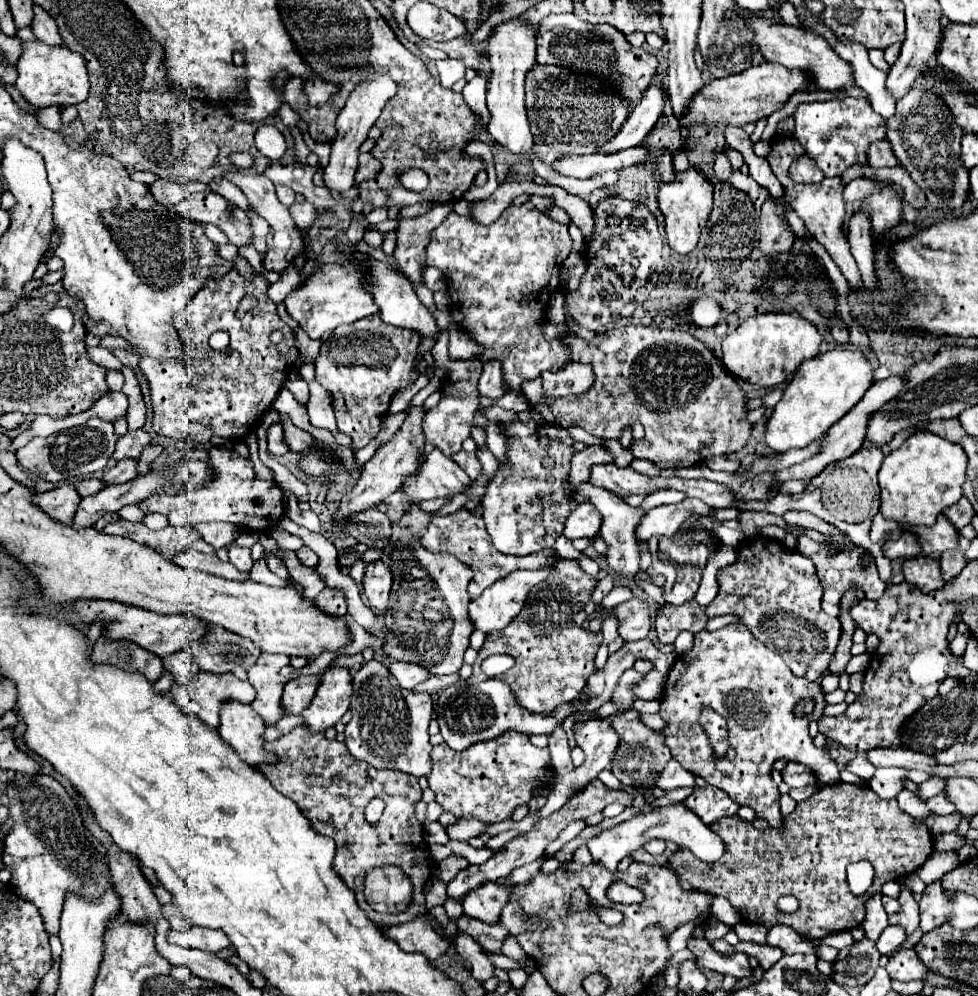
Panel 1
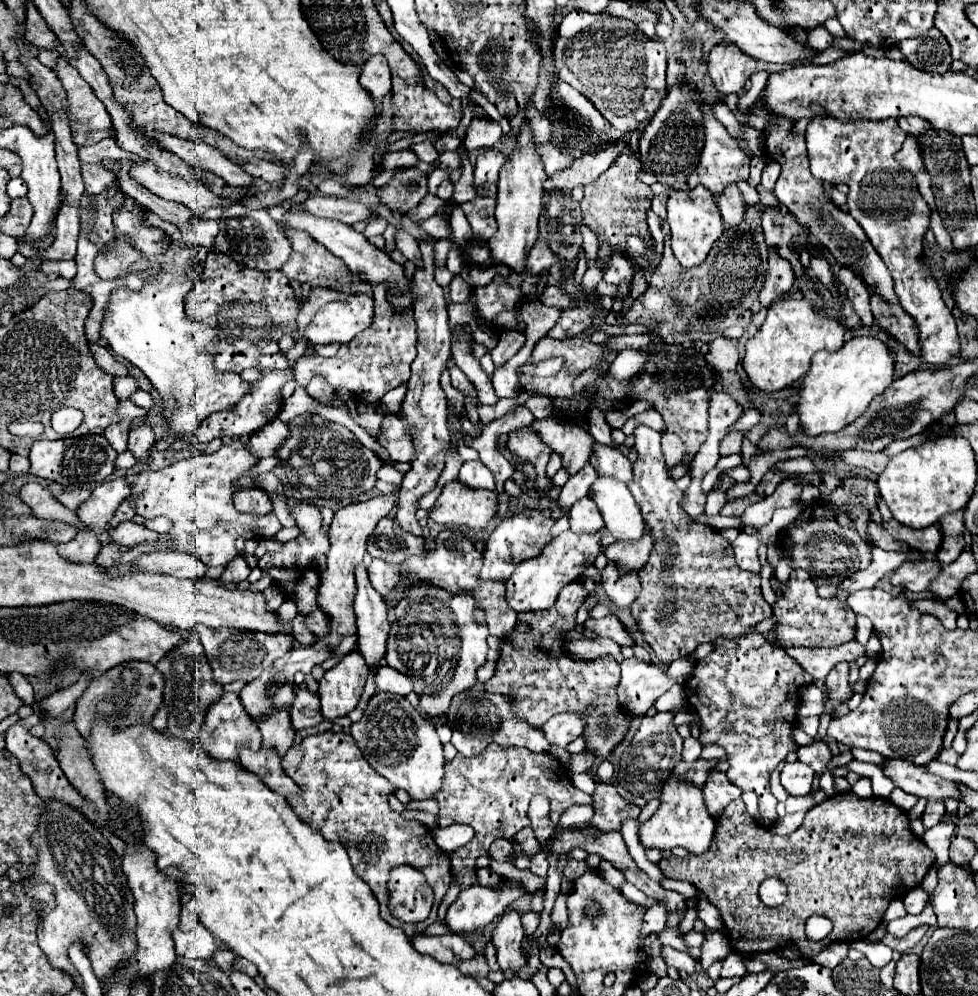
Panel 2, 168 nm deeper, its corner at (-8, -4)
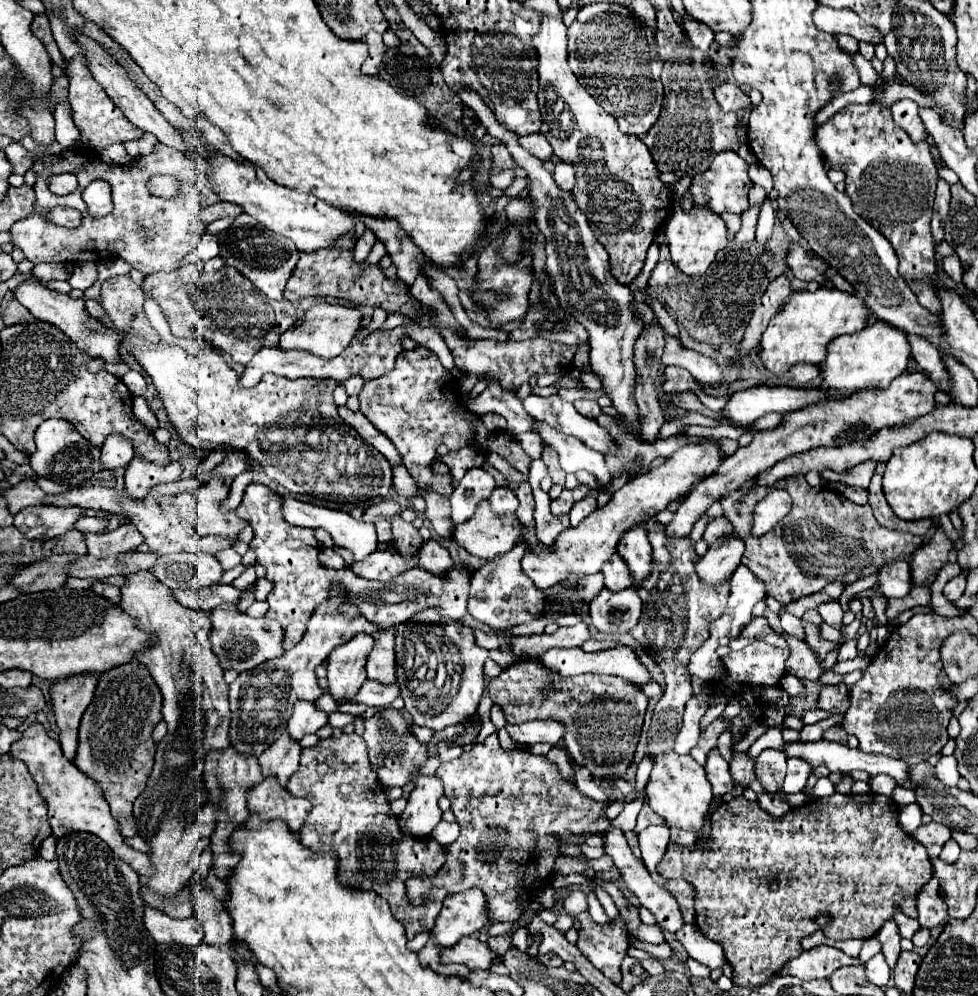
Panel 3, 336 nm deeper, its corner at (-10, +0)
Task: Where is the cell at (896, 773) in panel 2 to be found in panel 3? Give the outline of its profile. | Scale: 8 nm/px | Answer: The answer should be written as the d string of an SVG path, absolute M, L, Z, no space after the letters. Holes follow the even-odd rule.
M817 740L817 742L797 742L797 744L787 744L785 746L785 756L797 756L803 758L805 762L809 762L813 768L817 766L827 766L831 772L841 772L847 774L851 770L865 770L871 776L875 774L889 774L897 784L905 784L909 782L909 766L903 760L897 758L887 758L883 754L867 754L861 752L859 748L849 748L845 744L839 742L827 742L827 740Z

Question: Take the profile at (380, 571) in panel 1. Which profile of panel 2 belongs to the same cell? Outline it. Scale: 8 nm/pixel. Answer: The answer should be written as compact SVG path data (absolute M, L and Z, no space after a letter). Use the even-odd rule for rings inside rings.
M373 560L369 564L369 578L373 588L385 596L399 582L399 564L387 564L383 560Z

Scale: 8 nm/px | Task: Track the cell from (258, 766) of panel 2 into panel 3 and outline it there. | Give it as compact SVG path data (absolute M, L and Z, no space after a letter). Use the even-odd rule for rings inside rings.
M275 776L265 778L259 786L247 790L247 804L251 812L259 812L263 820L281 818L289 822L291 830L299 832L309 810L311 802L307 798L293 796L287 788L279 784Z

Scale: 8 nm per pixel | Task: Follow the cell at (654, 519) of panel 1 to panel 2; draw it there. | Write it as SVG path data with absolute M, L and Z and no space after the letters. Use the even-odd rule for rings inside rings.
M645 530L641 542L613 542L609 548L605 548L605 556L609 562L613 562L621 572L639 572L649 558L653 544L651 530Z

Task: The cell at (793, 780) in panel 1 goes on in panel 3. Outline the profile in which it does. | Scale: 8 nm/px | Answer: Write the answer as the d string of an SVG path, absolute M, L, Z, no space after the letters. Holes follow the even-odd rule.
M787 758L787 776L783 780L783 790L787 794L801 792L807 784L807 778L811 772L813 772L813 768L807 762L803 762L801 758Z

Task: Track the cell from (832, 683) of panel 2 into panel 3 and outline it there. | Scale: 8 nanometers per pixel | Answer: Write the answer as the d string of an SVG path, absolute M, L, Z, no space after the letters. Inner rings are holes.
M847 684L823 686L821 696L819 696L819 708L837 714L837 712L847 712L849 706L851 706L851 702L849 702L849 686Z

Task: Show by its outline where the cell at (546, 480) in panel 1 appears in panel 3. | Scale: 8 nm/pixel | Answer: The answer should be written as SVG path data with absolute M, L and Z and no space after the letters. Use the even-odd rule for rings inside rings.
M527 540L517 542L511 552L485 560L485 564L473 572L469 614L475 620L481 620L489 626L509 628L509 626L517 626L517 624L525 624L529 620L541 618L545 608L545 594L539 594L539 590L531 586L531 580L523 574L519 564L523 554L529 550L531 550L531 544Z

